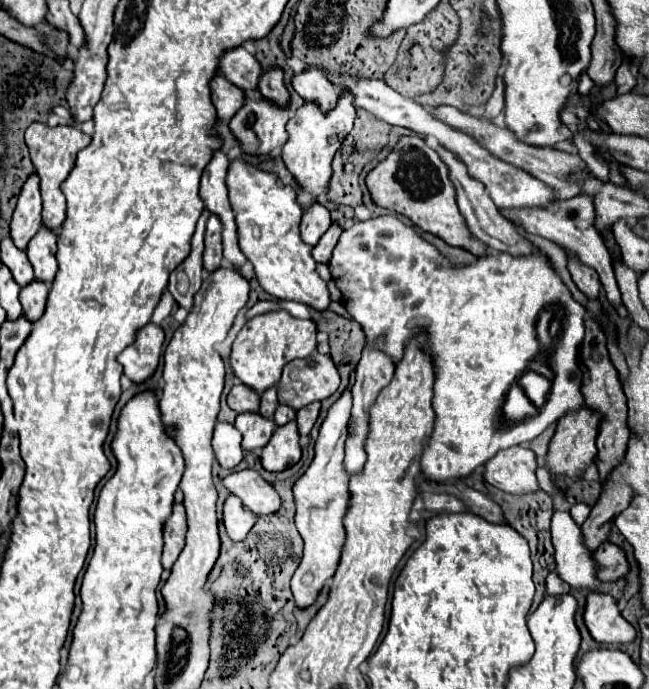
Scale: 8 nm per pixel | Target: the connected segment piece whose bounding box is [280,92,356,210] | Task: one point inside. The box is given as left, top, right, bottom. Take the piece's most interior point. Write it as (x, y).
(313, 139)

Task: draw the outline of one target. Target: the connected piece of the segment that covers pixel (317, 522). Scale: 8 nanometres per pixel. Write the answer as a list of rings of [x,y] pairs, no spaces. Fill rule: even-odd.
[[[346,390],[328,410],[326,420],[322,422],[318,440],[316,440],[316,456],[306,470],[306,474],[294,484],[294,500],[296,500],[296,526],[300,536],[304,538],[304,556],[300,560],[298,570],[292,576],[292,594],[298,608],[308,608],[316,602],[318,592],[324,582],[334,576],[340,550],[344,544],[344,516],[348,510],[348,474],[344,468],[344,440],[346,440],[346,424],[350,418],[352,396]]]

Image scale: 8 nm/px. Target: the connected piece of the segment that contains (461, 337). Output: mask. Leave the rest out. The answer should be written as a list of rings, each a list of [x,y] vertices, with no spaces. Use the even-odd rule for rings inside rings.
[[[386,214],[386,216],[370,218],[366,222],[354,222],[350,228],[342,230],[342,236],[334,248],[330,272],[336,286],[342,292],[344,306],[364,330],[366,336],[364,346],[370,346],[376,338],[384,338],[380,350],[388,354],[394,364],[398,364],[404,356],[406,342],[414,338],[412,332],[424,328],[428,334],[424,342],[424,350],[432,356],[432,364],[434,364],[436,378],[434,378],[432,408],[436,420],[420,460],[420,476],[424,482],[448,484],[454,478],[466,478],[478,466],[486,464],[492,456],[496,456],[496,452],[534,440],[560,416],[584,406],[584,396],[580,392],[580,366],[576,356],[578,356],[578,346],[584,338],[586,308],[572,298],[562,278],[546,262],[544,256],[532,254],[532,256],[514,258],[510,254],[496,252],[476,260],[474,264],[454,266],[430,242],[426,242],[412,226],[406,226],[396,216]],[[542,312],[550,312],[552,316],[556,316],[556,320],[562,320],[560,322],[562,334],[548,352],[548,364],[554,372],[552,386],[538,416],[526,418],[520,424],[512,424],[504,428],[498,424],[502,416],[504,398],[510,386],[524,374],[530,360],[534,360],[534,356],[538,356],[538,352],[542,350],[536,336],[536,324]],[[482,352],[490,352],[486,362],[482,362]]]

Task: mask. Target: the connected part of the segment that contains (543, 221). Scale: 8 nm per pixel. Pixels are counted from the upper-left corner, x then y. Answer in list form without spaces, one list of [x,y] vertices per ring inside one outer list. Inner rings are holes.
[[[590,194],[584,196],[576,196],[572,200],[564,200],[558,204],[550,204],[550,206],[542,206],[542,208],[500,208],[500,214],[506,216],[506,220],[510,220],[514,226],[522,226],[528,234],[538,234],[542,238],[548,238],[552,242],[556,242],[558,246],[566,248],[568,252],[572,252],[576,258],[580,258],[580,262],[588,264],[590,268],[594,268],[600,276],[600,282],[606,290],[606,296],[610,300],[612,306],[622,304],[620,298],[620,290],[614,278],[614,268],[612,268],[612,258],[604,246],[602,236],[598,234],[594,220],[596,220],[596,212],[594,212],[594,202]]]

